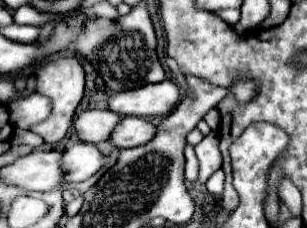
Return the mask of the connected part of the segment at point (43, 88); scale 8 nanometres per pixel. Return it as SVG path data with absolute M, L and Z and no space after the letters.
M68 52L68 56L54 54L50 60L46 60L46 62L40 64L40 66L36 66L36 80L38 80L36 92L48 96L48 98L52 100L54 108L52 108L52 114L50 114L44 122L32 126L30 130L36 132L36 134L40 134L40 136L44 138L44 142L56 144L56 142L60 142L60 140L66 136L66 132L70 130L74 112L76 112L76 108L78 108L78 104L80 104L80 100L82 100L82 96L84 96L84 70L82 70L82 66L78 64L76 54L74 54L74 56L72 56L70 52Z

